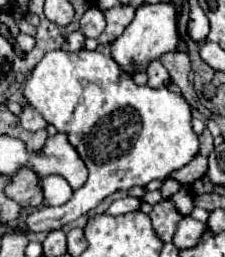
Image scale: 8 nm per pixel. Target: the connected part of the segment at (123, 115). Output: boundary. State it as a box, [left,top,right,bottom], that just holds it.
[23,50,199,232]

